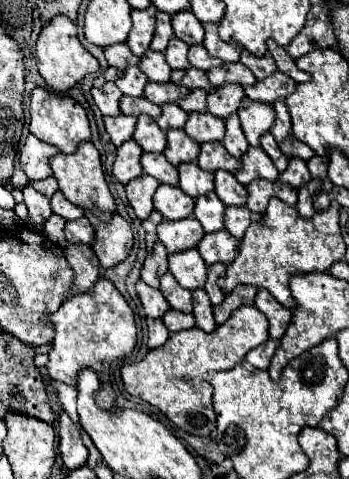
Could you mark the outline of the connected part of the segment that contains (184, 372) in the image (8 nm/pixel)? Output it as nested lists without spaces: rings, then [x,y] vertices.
[[[244,305],[230,315],[228,323],[218,325],[212,333],[192,327],[170,335],[162,347],[150,349],[140,363],[124,365],[120,371],[122,381],[130,395],[158,407],[182,431],[208,437],[216,427],[216,415],[212,409],[212,387],[200,377],[212,369],[232,369],[250,349],[262,345],[266,339],[268,319],[254,305]]]

